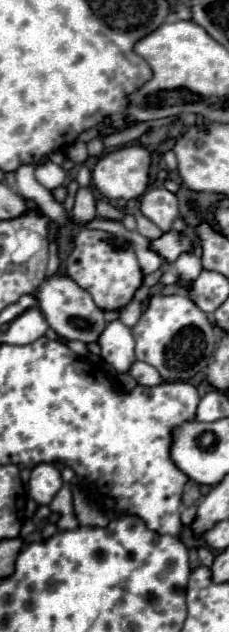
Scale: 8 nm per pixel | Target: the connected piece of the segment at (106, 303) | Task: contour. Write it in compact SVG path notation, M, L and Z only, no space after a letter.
M96 229L80 231L74 241L74 251L68 255L66 267L66 275L84 291L88 291L102 311L120 311L124 305L128 305L144 279L134 249L130 245L124 245L120 237Z

